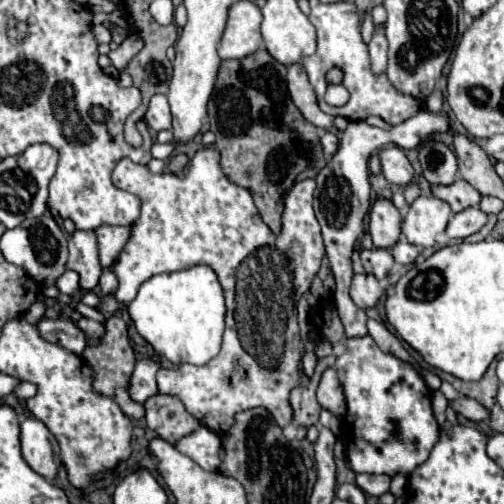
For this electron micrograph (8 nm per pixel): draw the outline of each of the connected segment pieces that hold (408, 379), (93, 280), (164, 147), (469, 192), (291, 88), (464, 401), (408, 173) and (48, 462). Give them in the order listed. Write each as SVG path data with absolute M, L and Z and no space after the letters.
M368 334L364 338L348 338L346 352L336 358L334 368L348 404L342 430L346 430L344 446L350 468L354 472L394 476L410 474L416 466L426 462L438 442L440 428L432 414L432 392L422 384L424 378L420 372L408 362L384 354Z
M74 230L68 240L68 266L72 264L78 266L78 276L80 276L80 288L82 290L92 290L98 286L100 278L100 260L98 260L98 250L96 250L96 232L94 230Z
M176 140L166 142L166 144L160 144L160 142L154 142L154 144L152 144L152 156L154 156L154 158L160 158L160 160L170 158L174 150L176 150Z
M462 178L456 180L452 186L434 186L434 188L430 188L430 192L432 192L432 196L448 202L452 212L462 212L464 208L478 206L480 198L482 198L480 192Z
M292 64L288 66L288 92L292 96L292 102L298 106L298 110L304 114L304 118L308 118L308 122L312 122L314 126L318 128L324 128L324 130L330 130L334 126L334 118L324 114L320 108L318 108L318 102L316 102L316 94L308 82L308 76L302 68L302 64Z
M460 396L460 398L456 398L456 400L452 402L452 408L454 408L460 416L464 416L464 418L468 418L468 420L472 420L472 422L488 420L488 410L484 410L484 406L480 406L480 402L476 402L474 398Z
M398 146L382 148L378 152L378 160L382 166L382 174L390 184L406 186L412 182L412 178L414 178L412 164L408 162L408 158L404 156L404 152Z
M28 416L20 424L20 444L22 456L30 464L30 468L42 474L44 478L52 480L58 472L58 466L54 462L54 450L50 444L48 428L40 420Z

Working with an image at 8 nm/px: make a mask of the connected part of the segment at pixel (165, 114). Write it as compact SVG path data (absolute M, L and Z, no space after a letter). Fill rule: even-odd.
M156 94L152 100L150 100L150 106L148 106L148 112L144 116L146 124L160 132L160 130L170 130L172 128L172 116L170 116L170 106L168 106L168 100L164 94Z

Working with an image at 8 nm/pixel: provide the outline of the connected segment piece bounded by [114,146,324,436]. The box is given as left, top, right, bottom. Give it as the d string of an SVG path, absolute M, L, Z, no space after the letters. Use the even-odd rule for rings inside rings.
M214 146L198 150L190 160L190 164L186 164L184 176L172 174L172 172L152 174L148 166L136 164L130 158L122 158L114 168L114 184L120 190L128 190L142 200L140 218L132 224L132 238L120 252L114 266L114 272L118 276L118 290L114 292L114 298L118 302L130 304L136 298L140 284L162 272L178 272L198 264L206 264L218 274L220 282L224 282L224 276L236 274L234 276L236 326L234 326L234 306L230 306L226 316L226 332L224 332L224 340L218 356L214 356L204 366L182 364L178 370L160 368L156 374L158 392L178 396L184 402L186 410L196 420L200 420L200 424L208 426L220 436L234 424L236 412L242 412L254 406L264 406L284 428L292 420L292 408L288 402L290 390L300 386L300 382L304 380L302 372L298 370L298 364L302 358L302 352L300 352L302 340L300 340L300 330L296 320L296 300L310 290L312 278L320 268L320 260L324 258L320 224L312 210L312 190L316 188L315 180L306 179L292 186L284 202L282 232L276 238L268 234L268 230L264 228L262 218L254 206L252 194L246 188L230 182L228 176L222 172L220 152Z

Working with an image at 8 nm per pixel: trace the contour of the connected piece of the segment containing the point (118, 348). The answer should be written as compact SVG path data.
M108 318L106 320L106 334L100 340L98 346L88 346L82 354L82 358L86 360L86 364L94 370L96 380L94 380L94 388L100 394L106 394L110 398L114 398L118 402L118 406L122 408L122 412L132 418L132 420L140 420L144 416L144 406L138 402L132 402L128 396L128 380L134 372L134 364L136 364L136 356L132 350L132 344L128 340L128 330L126 324L120 318Z

